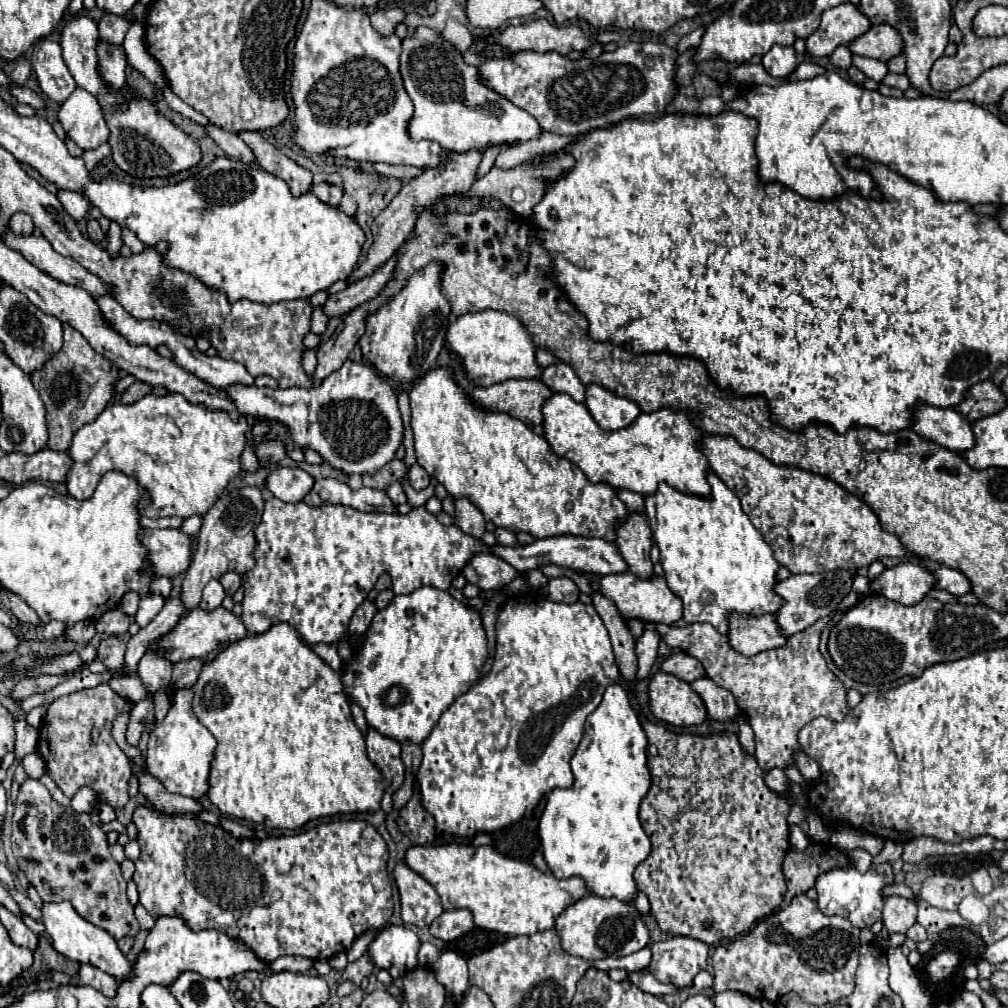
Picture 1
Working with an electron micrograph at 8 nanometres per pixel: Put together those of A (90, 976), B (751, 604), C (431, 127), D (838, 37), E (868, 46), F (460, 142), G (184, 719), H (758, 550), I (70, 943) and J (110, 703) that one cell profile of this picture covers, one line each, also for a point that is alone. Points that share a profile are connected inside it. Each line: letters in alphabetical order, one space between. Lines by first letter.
A
B H
C F
D
E
G
I
J

